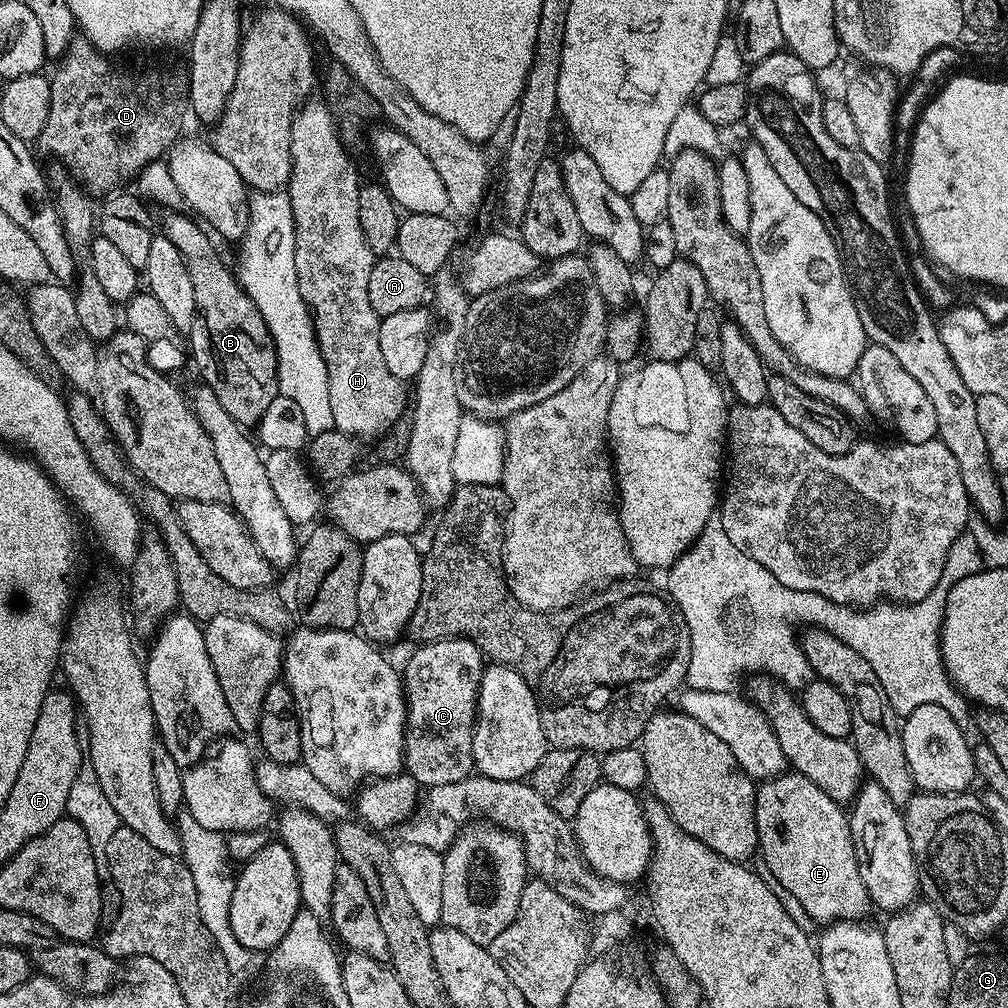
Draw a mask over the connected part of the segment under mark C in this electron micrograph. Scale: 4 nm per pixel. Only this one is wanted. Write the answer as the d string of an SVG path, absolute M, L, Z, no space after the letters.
M451 636L448 640L430 640L420 648L402 668L404 698L408 701L408 723L404 730L403 771L416 779L425 789L446 786L473 775L472 739L476 725L476 699L486 667L486 657L479 646L465 636Z

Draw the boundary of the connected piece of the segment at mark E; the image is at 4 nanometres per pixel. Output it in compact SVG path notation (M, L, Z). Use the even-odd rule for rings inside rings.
M788 770L779 776L772 777L771 780L763 781L756 789L756 829L758 830L758 842L760 843L758 852L761 857L764 855L764 864L768 867L767 875L778 878L778 882L782 882L785 890L794 894L794 898L798 898L798 902L806 909L806 914L810 914L810 918L816 921L817 925L827 926L835 924L837 920L863 921L867 917L864 915L867 914L868 908L873 907L873 903L868 896L866 882L862 882L862 874L858 872L858 858L854 850L854 842L850 834L845 809L841 805L835 804L826 794L822 794L822 790L818 790L818 786L814 786L814 782L810 782L810 778L800 775L795 770Z

